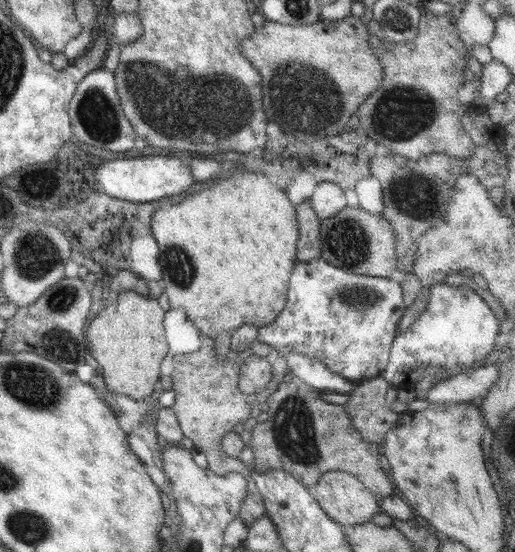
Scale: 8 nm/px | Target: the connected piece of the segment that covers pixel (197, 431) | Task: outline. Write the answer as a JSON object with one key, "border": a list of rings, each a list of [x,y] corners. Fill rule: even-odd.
{"border":[[[203,336],[201,348],[192,353],[177,354],[172,359],[173,375],[171,390],[175,392],[174,403],[171,407],[175,415],[182,435],[193,442],[193,447],[203,453],[208,463],[208,469],[219,475],[226,476],[229,473],[237,473],[243,476],[247,482],[247,493],[239,510],[239,519],[249,526],[266,511],[262,495],[254,486],[253,479],[249,477],[250,466],[241,463],[238,458],[232,458],[221,451],[221,438],[231,432],[234,425],[244,424],[249,419],[249,414],[253,407],[264,407],[267,396],[277,389],[277,386],[285,379],[288,374],[286,359],[279,352],[273,351],[271,347],[259,341],[254,341],[247,349],[237,353],[233,363],[226,358],[217,360],[213,351],[213,337]],[[256,355],[268,357],[272,365],[272,376],[263,391],[256,394],[244,394],[239,391],[238,377],[239,366],[247,357]]]}

